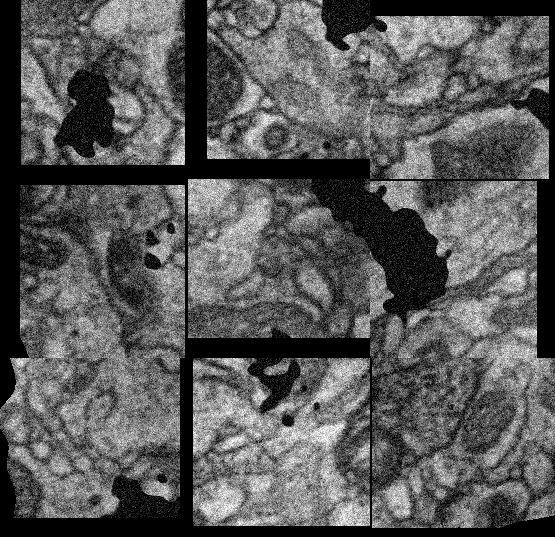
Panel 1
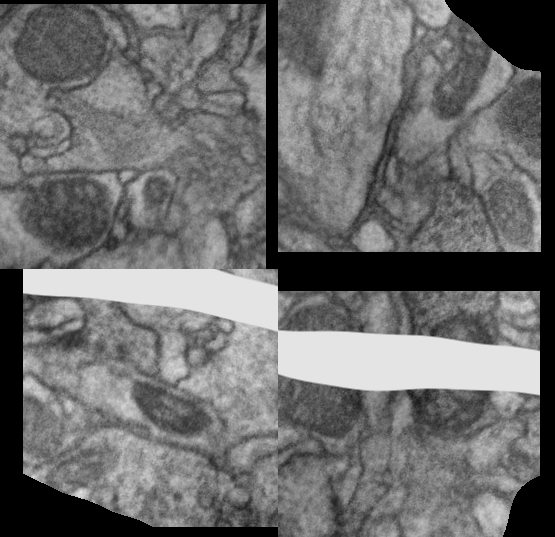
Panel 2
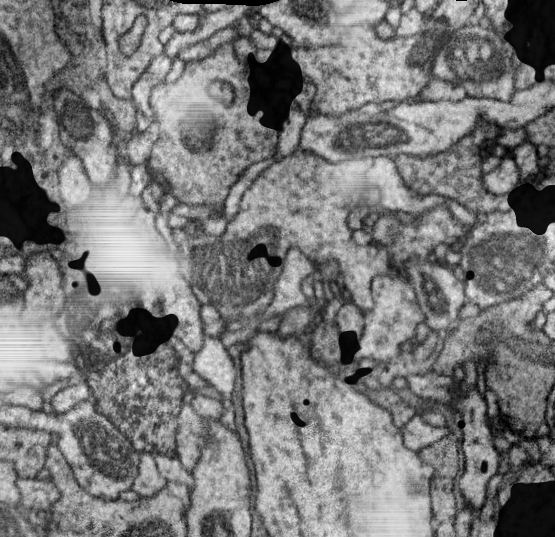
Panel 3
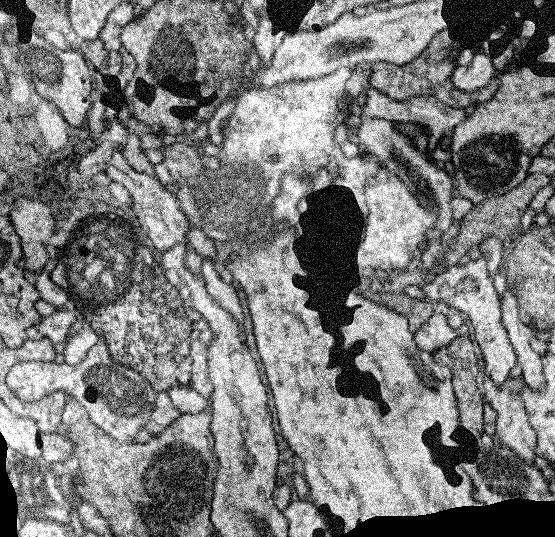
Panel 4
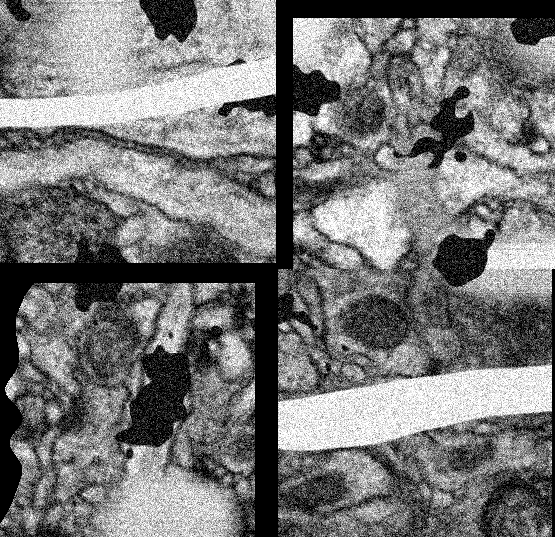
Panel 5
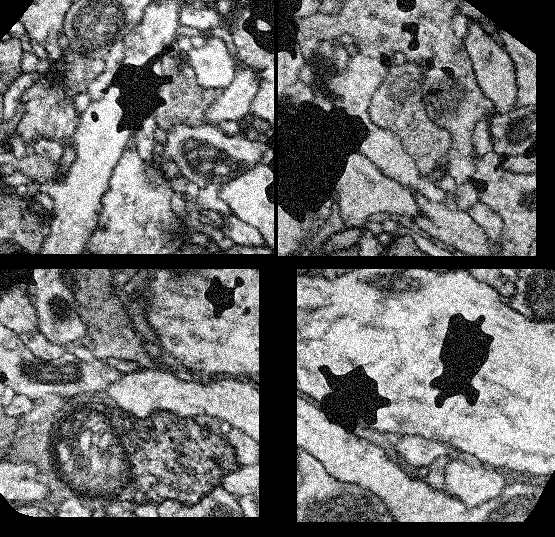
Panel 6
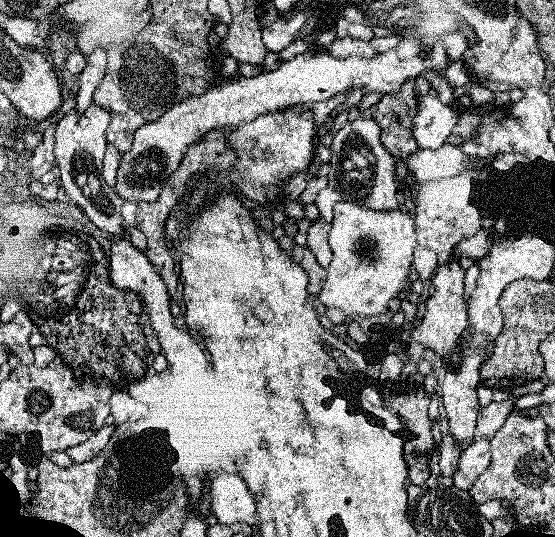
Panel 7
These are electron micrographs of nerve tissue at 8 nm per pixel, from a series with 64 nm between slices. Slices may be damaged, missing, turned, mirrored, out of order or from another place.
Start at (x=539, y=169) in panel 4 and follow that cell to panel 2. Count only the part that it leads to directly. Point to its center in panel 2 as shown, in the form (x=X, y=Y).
(x=32, y=163)

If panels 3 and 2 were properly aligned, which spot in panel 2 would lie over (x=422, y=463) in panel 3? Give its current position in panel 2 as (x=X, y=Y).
(x=239, y=79)

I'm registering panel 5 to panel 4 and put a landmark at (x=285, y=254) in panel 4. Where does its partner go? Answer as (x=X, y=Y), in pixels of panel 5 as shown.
(x=49, y=46)

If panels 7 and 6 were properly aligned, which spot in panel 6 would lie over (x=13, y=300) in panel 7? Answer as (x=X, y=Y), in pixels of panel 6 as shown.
(x=85, y=503)

